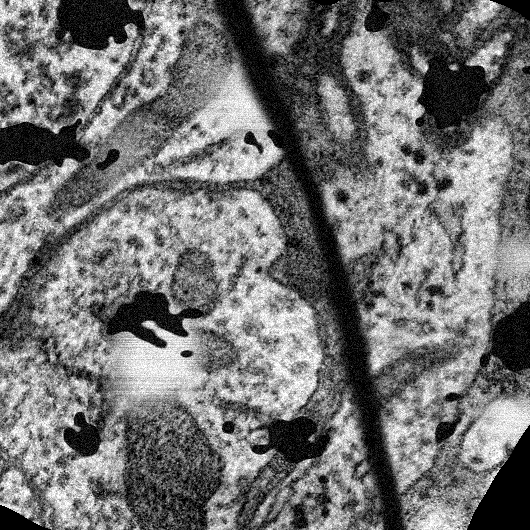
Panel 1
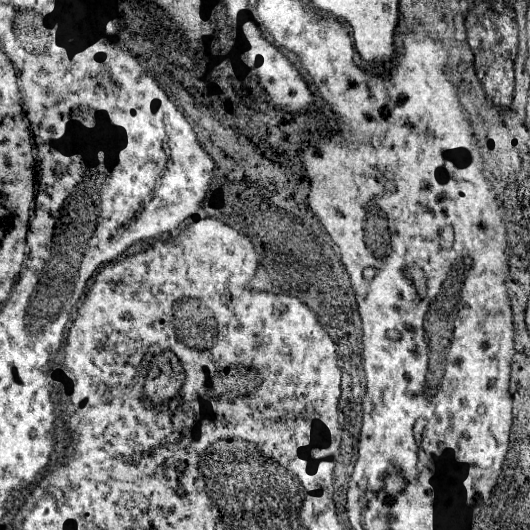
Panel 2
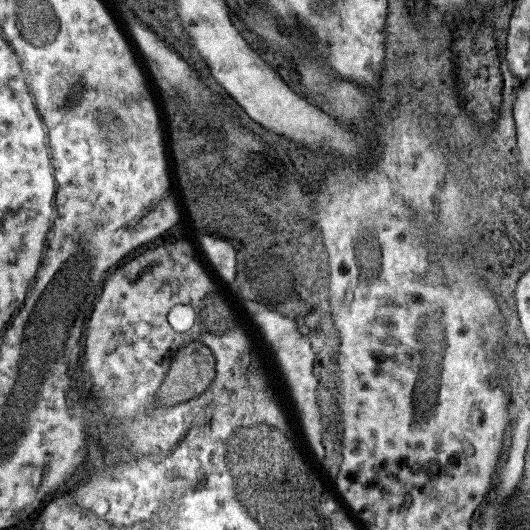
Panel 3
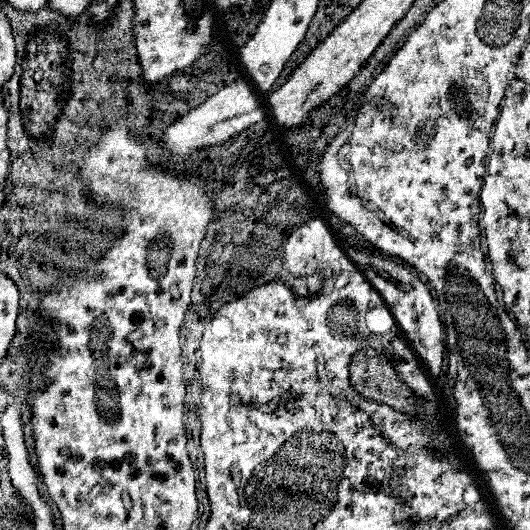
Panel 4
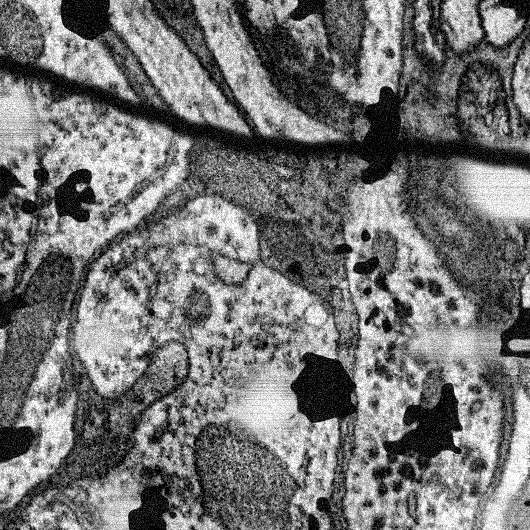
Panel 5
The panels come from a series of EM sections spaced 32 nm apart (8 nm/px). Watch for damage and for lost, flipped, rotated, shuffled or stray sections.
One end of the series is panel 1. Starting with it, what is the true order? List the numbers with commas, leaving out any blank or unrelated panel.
1, 2, 3, 4, 5

